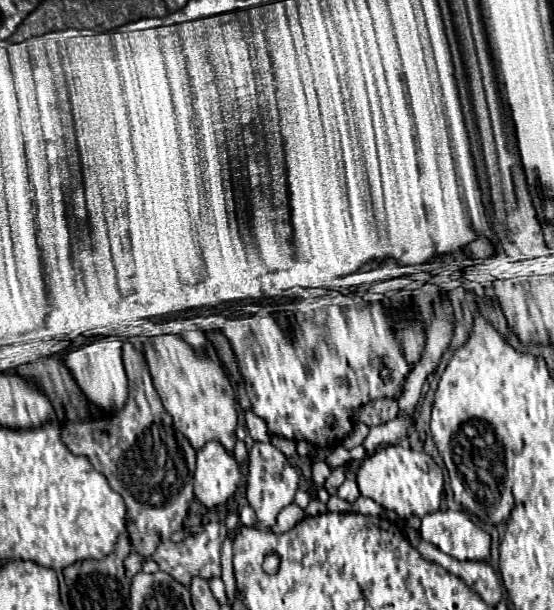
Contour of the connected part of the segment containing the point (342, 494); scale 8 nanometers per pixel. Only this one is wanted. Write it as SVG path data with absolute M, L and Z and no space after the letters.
M346 480L340 488L338 488L338 498L346 500L346 502L354 502L360 496L360 490L356 486L356 480Z

